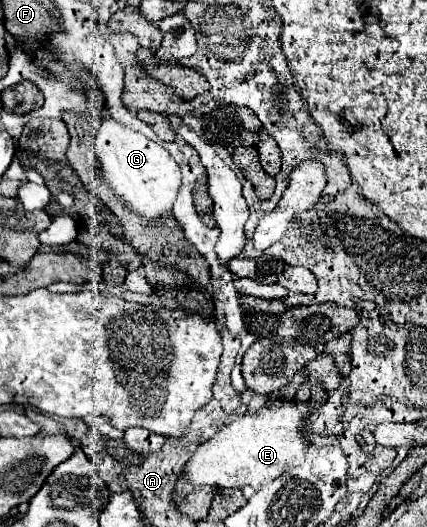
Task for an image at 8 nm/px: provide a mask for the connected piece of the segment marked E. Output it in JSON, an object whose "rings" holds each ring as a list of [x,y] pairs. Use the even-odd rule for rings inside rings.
{"rings":[[[277,403],[277,405],[265,405],[263,409],[259,409],[253,415],[243,415],[241,419],[225,425],[215,437],[211,437],[209,441],[201,443],[197,447],[197,451],[191,455],[191,459],[185,463],[183,471],[179,477],[185,477],[193,487],[201,487],[201,485],[211,485],[211,487],[235,487],[235,489],[243,489],[243,487],[251,487],[253,491],[257,491],[259,487],[271,483],[273,479],[277,479],[283,471],[289,471],[291,467],[297,467],[299,463],[303,463],[303,455],[307,453],[307,445],[305,445],[305,419],[309,417],[307,405],[305,403]]]}

